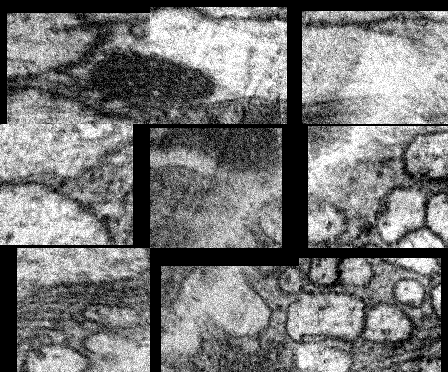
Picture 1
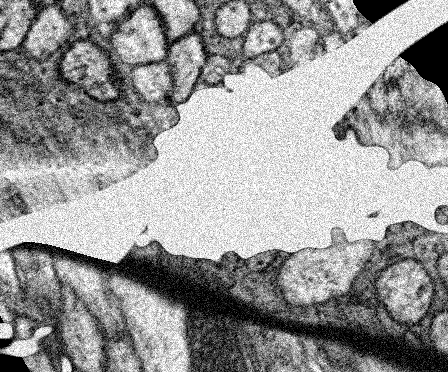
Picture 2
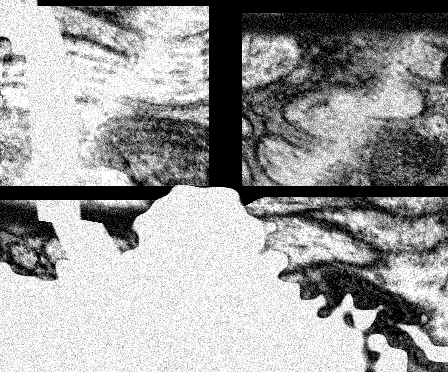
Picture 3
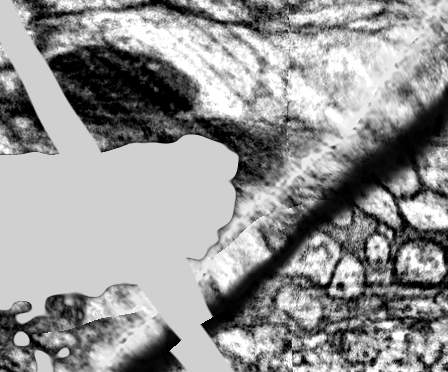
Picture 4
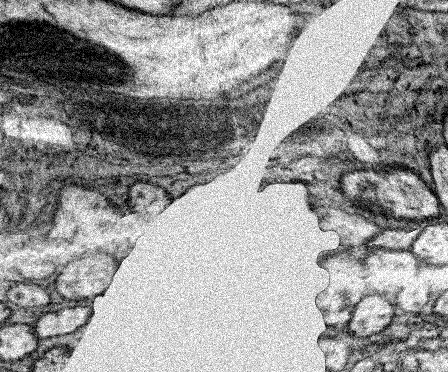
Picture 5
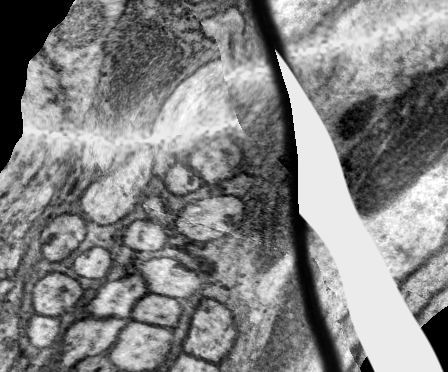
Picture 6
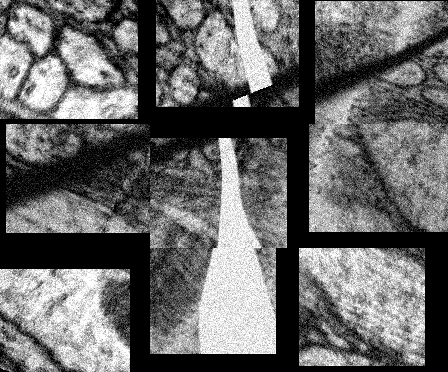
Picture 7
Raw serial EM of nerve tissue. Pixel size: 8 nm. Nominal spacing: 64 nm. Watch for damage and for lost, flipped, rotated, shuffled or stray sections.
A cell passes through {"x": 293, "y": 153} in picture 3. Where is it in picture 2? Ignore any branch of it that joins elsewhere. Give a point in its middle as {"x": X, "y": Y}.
{"x": 403, "y": 288}

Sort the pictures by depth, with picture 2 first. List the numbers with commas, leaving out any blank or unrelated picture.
2, 5, 4, 1, 7, 6, 3

